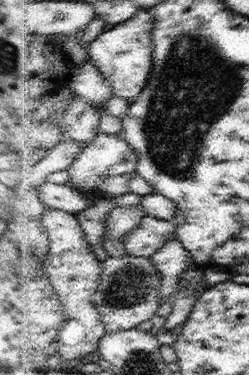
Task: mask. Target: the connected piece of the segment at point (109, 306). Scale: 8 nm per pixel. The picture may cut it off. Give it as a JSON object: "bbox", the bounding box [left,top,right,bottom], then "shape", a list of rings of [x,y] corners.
{"bbox":[94,256,163,333],"shape":[[[110,256],[105,262],[105,275],[99,291],[94,295],[94,302],[99,306],[107,324],[108,333],[132,330],[150,321],[161,310],[163,277],[153,263],[152,256],[120,257]]]}

